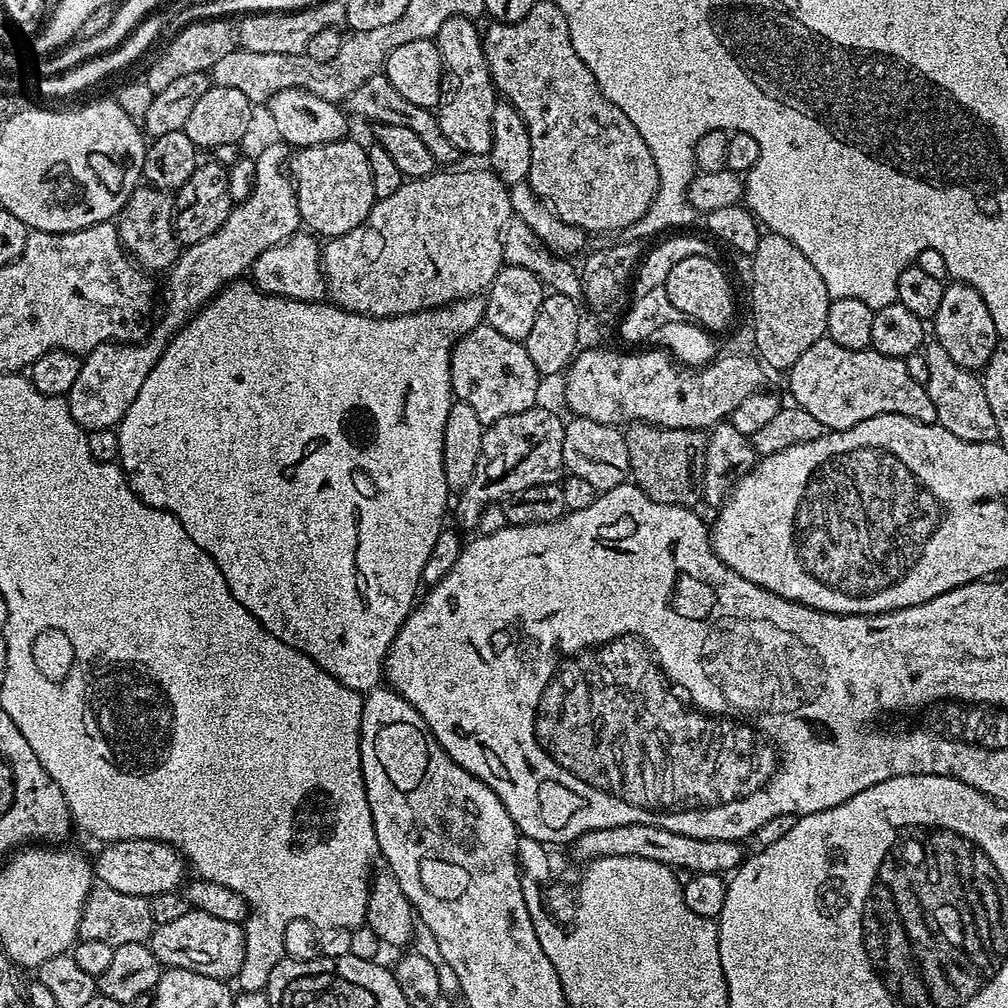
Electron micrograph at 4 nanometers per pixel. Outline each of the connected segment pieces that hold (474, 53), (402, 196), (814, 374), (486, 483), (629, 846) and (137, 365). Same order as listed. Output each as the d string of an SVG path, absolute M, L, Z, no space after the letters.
M451 16L442 22L435 34L438 54L444 59L447 75L456 79L452 97L439 105L438 117L442 134L457 148L460 154L487 157L492 150L492 119L498 93L490 78L490 70L484 54L482 32L475 28L471 16Z
M487 167L476 168L473 172L450 172L454 170L437 170L428 176L417 180L405 179L403 186L394 190L390 198L382 198L373 204L370 214L354 230L341 236L331 237L322 248L322 267L326 296L337 308L344 308L348 312L357 312L363 316L405 316L415 312L423 312L426 308L442 308L461 300L467 296L483 293L494 282L494 278L504 267L504 241L502 239L505 229L508 228L514 213L510 206L509 185L502 183L495 172Z
M823 338L803 351L786 377L791 403L818 418L825 430L841 432L878 414L902 414L923 424L936 423L934 402L930 402L927 387L910 378L907 363L899 356L846 350L846 346Z
M537 406L530 410L522 410L522 414L510 414L506 418L498 418L498 422L487 425L482 438L481 456L478 458L477 469L470 479L469 485L459 493L460 501L455 501L454 512L462 523L475 526L483 508L491 504L500 504L504 497L518 490L526 490L530 486L555 484L565 475L563 458L563 436L565 421L559 420L548 408Z
M627 824L590 830L572 841L570 851L579 862L587 862L598 856L606 858L646 858L646 862L662 862L668 868L684 874L731 874L744 863L746 852L735 840L720 838L690 838L686 834L674 834L674 830L662 830L662 826Z
M283 142L275 143L255 153L256 177L250 198L239 201L226 222L222 222L222 226L218 226L210 238L202 238L202 242L187 245L176 263L167 269L168 281L164 284L164 292L162 288L164 317L156 325L151 325L150 335L139 342L100 344L83 357L82 370L78 370L78 378L74 378L74 386L70 386L66 399L70 414L74 414L74 422L81 424L88 432L116 428L126 410L130 410L130 402L138 398L138 390L142 390L146 374L154 370L175 332L217 296L225 284L243 277L262 250L270 250L270 246L281 244L301 231L296 185L292 183L288 169L290 149Z

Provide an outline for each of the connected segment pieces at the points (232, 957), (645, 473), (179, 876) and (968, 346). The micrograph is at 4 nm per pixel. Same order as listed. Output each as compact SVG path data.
M189 910L174 922L157 924L152 929L150 947L154 958L158 958L164 968L181 968L228 982L238 976L245 953L250 949L250 944L244 941L243 931L245 929L240 924Z
M629 424L623 429L631 483L659 504L677 504L683 508L699 505L704 491L704 455L707 435L694 428L663 428L653 424Z
M113 840L94 856L94 876L100 884L122 894L154 897L175 892L185 883L186 861L175 848L157 840Z
M952 282L947 285L942 294L942 303L938 305L938 314L936 319L931 321L930 328L936 331L934 336L935 343L942 346L942 350L946 350L946 354L950 354L950 358L954 358L954 362L958 362L958 366L962 366L966 370L979 373L992 360L992 355L998 350L998 337L996 335L996 327L994 326L994 318L990 318L990 309L986 307L986 302L982 302L982 294L978 294L978 290L974 290L974 286Z

